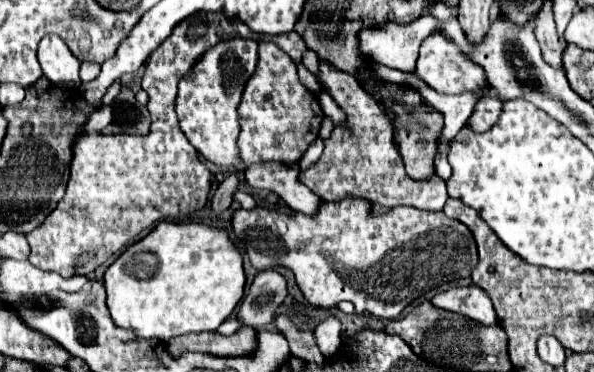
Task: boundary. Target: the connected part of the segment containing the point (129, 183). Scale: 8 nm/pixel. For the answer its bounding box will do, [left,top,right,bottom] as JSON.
[27,16,213,276]

